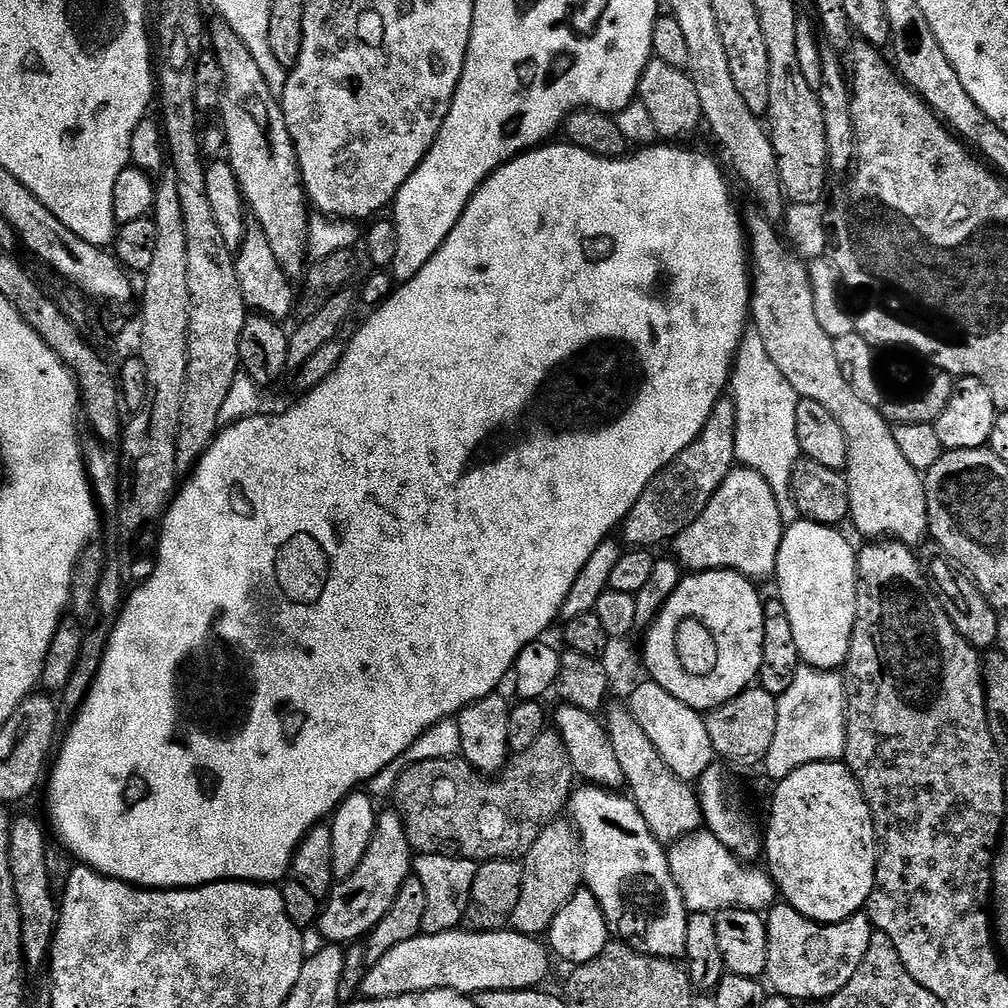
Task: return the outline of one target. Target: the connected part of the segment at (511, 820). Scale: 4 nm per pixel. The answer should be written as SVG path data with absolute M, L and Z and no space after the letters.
M546 730L534 746L515 753L495 778L477 772L463 758L409 764L398 778L394 801L404 820L406 838L413 853L442 852L446 856L461 856L464 860L477 862L507 860L527 854L530 846L538 842L538 834L559 817L556 816L559 812L565 811L566 801L574 788L572 780L572 764L562 738L554 730Z

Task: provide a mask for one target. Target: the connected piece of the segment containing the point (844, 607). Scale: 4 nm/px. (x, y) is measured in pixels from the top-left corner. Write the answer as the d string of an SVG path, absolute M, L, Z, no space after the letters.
M797 519L787 525L778 550L775 583L780 583L778 598L786 606L790 630L794 630L794 646L798 646L801 661L807 667L820 668L823 672L843 669L848 662L848 651L854 634L856 602L857 549L831 524L816 524L813 520Z

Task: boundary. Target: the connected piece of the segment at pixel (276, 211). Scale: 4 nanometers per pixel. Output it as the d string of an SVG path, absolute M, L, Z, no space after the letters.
M216 18L213 21L213 24L212 21L210 24L210 50L218 58L218 66L224 79L222 102L218 109L218 117L220 116L218 124L224 133L226 159L238 178L238 186L244 195L247 211L251 219L258 226L262 226L270 242L270 250L274 250L274 258L278 258L278 266L282 266L282 270L290 278L303 277L310 260L308 254L310 201L304 191L304 180L300 177L296 147L290 138L284 112L280 109L277 93L272 92L266 78L262 78L262 69L258 66L258 62L254 62L254 54L246 50L246 42L242 42L242 38L238 38L238 34L234 34L234 30L224 20Z

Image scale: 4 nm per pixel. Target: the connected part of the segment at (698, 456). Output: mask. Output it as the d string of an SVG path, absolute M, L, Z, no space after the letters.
M722 398L710 410L710 418L706 418L706 426L652 479L642 490L638 502L628 511L622 521L623 543L632 548L655 549L655 544L675 541L686 526L690 526L706 510L710 498L722 486L722 482L737 467L735 456L736 412L731 399Z

